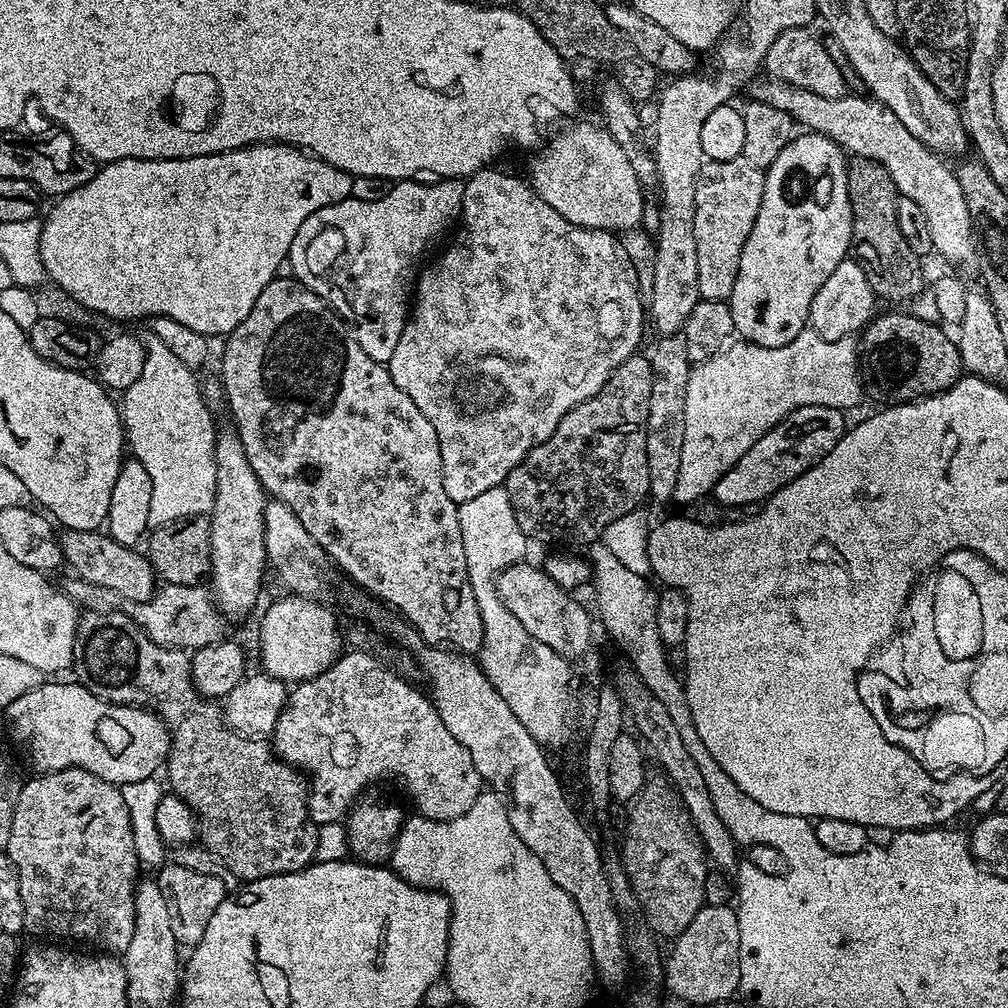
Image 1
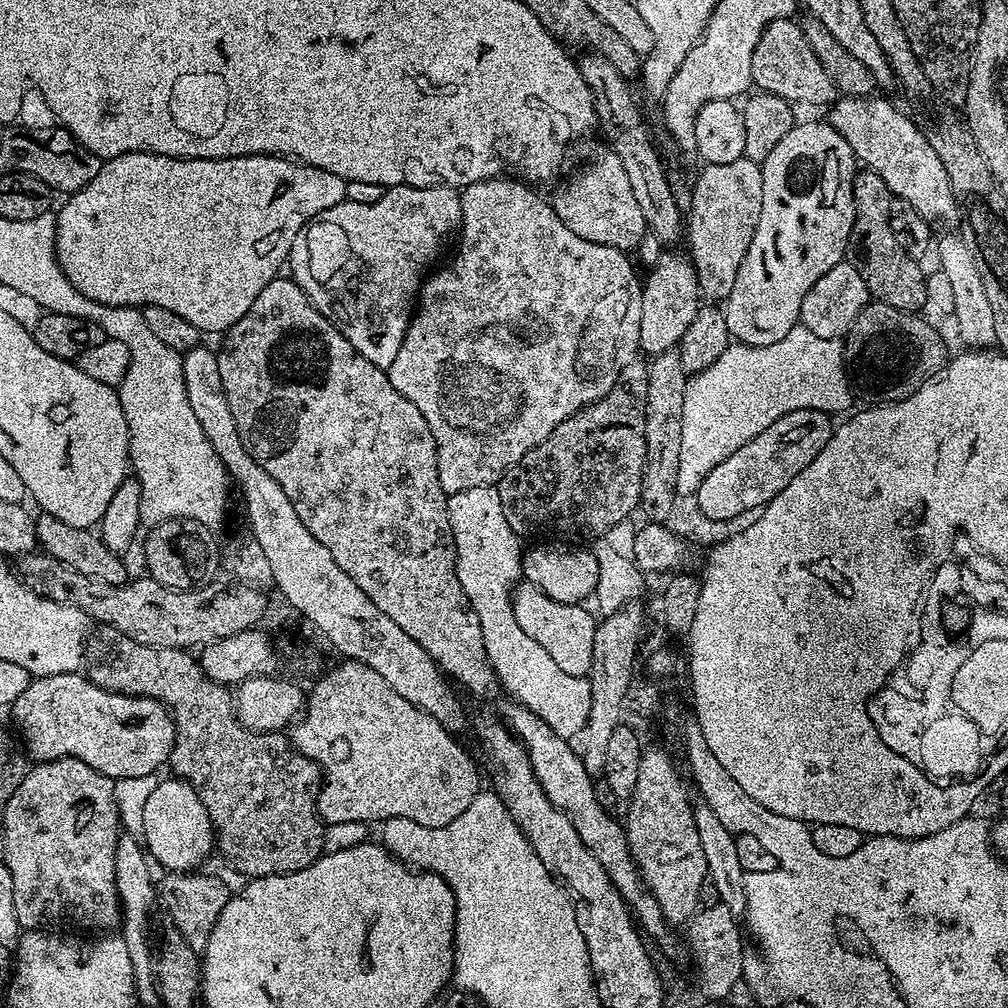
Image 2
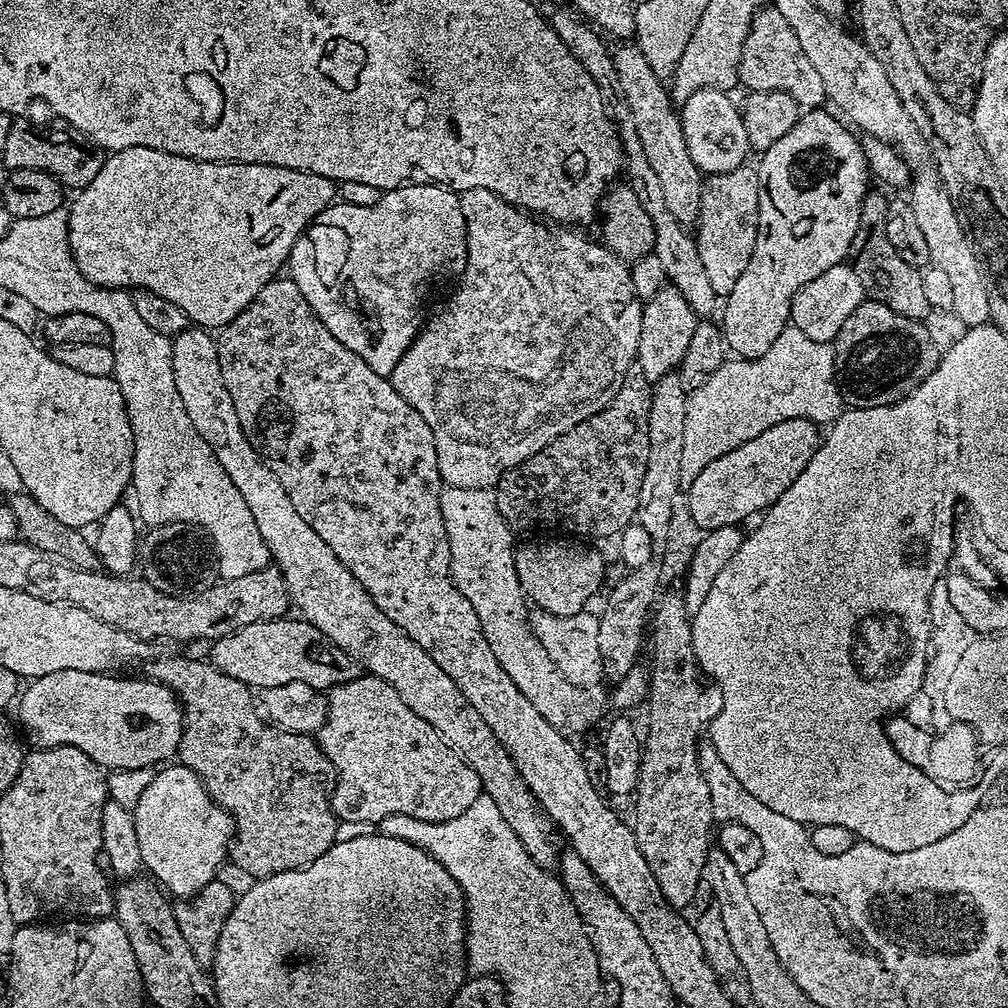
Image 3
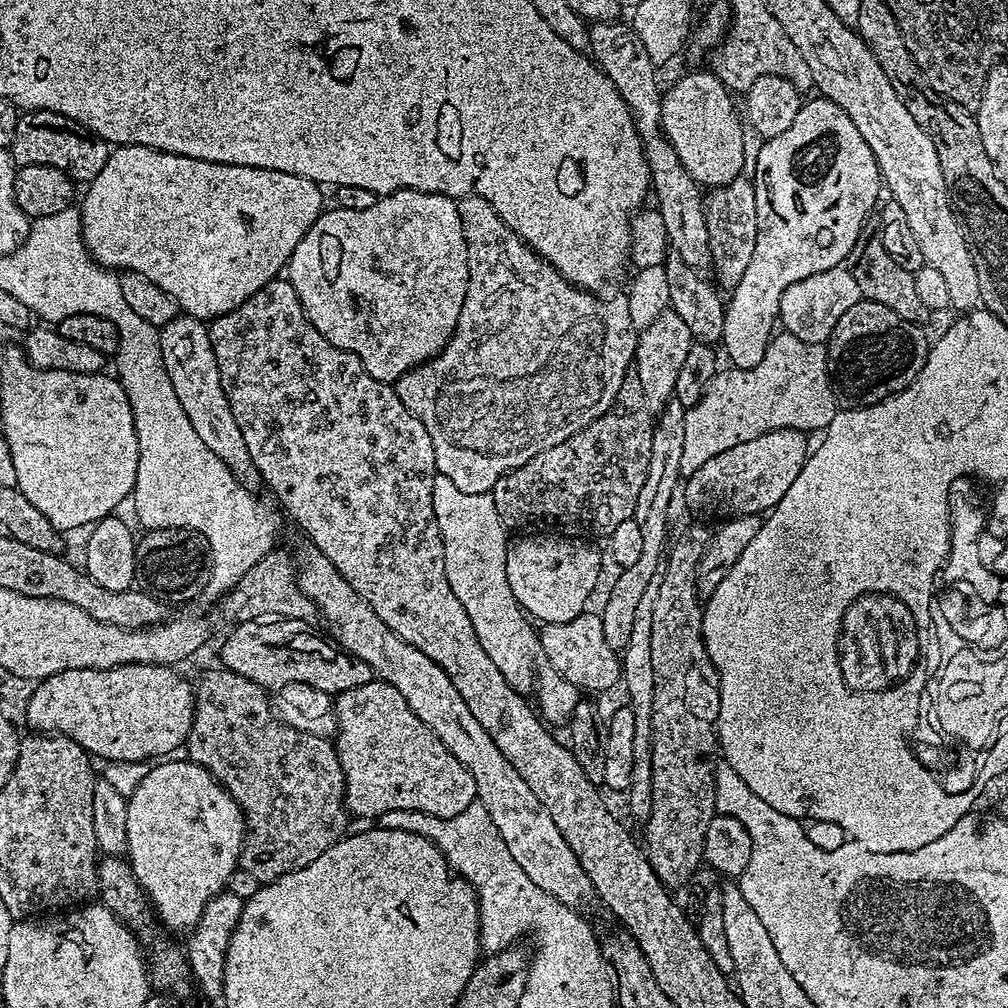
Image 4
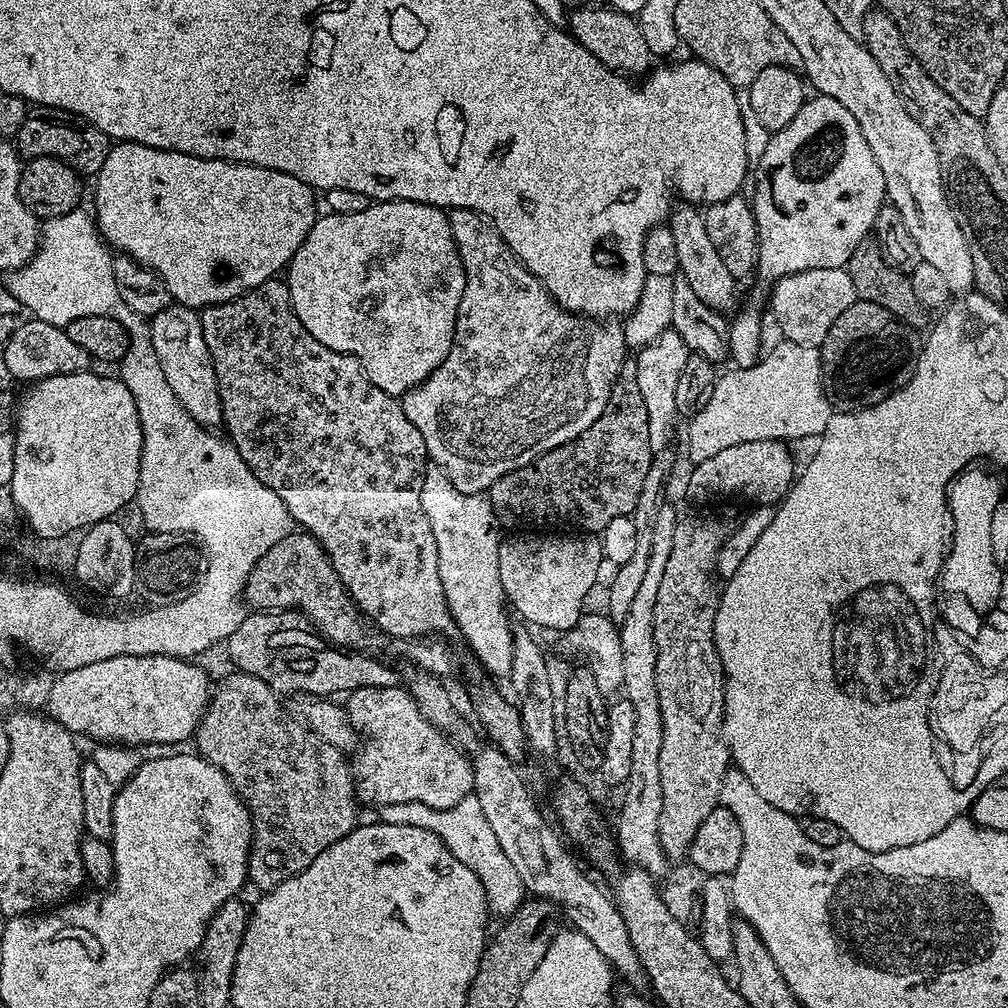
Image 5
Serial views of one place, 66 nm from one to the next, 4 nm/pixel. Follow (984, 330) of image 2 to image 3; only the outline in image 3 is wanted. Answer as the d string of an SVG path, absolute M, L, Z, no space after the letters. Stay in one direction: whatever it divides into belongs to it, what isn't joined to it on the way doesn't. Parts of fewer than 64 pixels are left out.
M935 171L920 172L911 177L910 203L914 210L914 222L918 222L918 230L922 230L922 238L926 238L926 246L930 250L930 261L941 268L950 281L954 306L951 315L956 315L964 326L986 324L990 320L990 302L986 302L986 282L982 282L982 270L978 266L978 258L974 258L974 250L958 222L958 214L946 194L940 177Z

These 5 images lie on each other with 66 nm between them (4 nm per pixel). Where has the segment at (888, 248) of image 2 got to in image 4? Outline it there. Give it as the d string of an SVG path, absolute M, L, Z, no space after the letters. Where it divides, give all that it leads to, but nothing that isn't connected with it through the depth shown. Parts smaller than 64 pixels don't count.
M869 222L862 226L858 234L858 242L854 242L854 250L850 257L850 271L854 282L858 282L858 290L865 300L873 300L898 314L898 318L906 318L911 324L927 325L930 313L918 298L912 273L902 270L890 254L886 254L886 246L882 246L879 227Z

